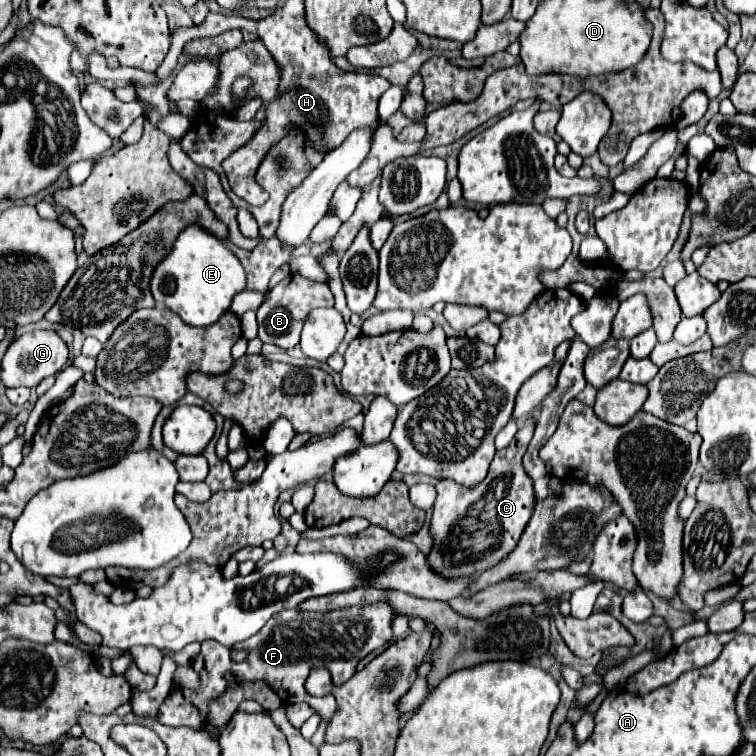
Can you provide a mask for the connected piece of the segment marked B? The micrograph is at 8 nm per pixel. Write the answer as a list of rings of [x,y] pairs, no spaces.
[[[289,275],[281,283],[277,283],[273,289],[267,291],[265,301],[257,309],[257,323],[259,323],[259,339],[263,343],[279,345],[281,349],[291,349],[299,343],[299,335],[305,323],[305,317],[315,307],[333,307],[335,297],[325,283],[309,281],[301,275]]]

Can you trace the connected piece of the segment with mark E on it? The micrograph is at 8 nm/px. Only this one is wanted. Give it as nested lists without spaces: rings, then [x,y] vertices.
[[[189,225],[177,235],[173,251],[169,251],[165,261],[153,269],[153,277],[149,279],[149,291],[157,305],[171,309],[187,325],[195,327],[207,327],[215,323],[225,311],[229,311],[233,295],[243,289],[245,271],[239,259],[221,239],[205,233],[205,229],[199,229],[199,225]]]

